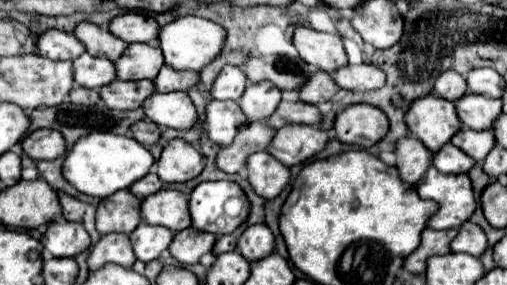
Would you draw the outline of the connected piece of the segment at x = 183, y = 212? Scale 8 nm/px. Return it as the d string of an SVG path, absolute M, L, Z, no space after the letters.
M162 189L142 201L142 219L150 225L162 225L178 233L192 225L188 197L176 189Z

